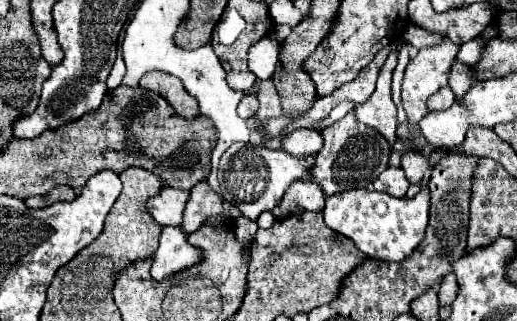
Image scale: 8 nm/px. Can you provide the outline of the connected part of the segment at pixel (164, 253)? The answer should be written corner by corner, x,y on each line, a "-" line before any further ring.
163,227
159,235
159,249
153,255
151,277
163,281
165,277
179,273
199,263
201,251
185,241
185,233
179,227

